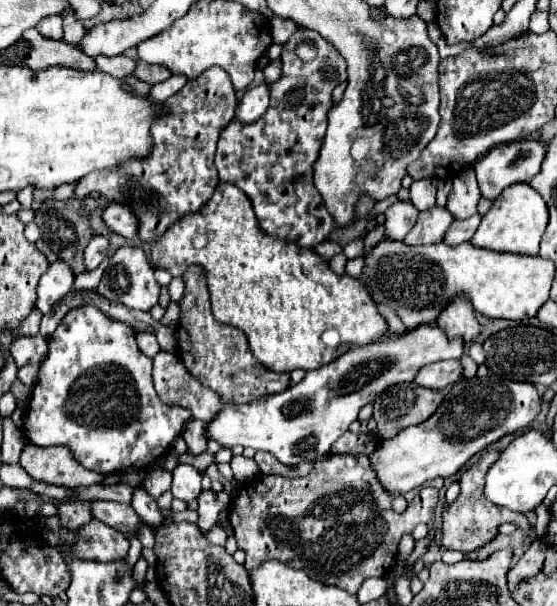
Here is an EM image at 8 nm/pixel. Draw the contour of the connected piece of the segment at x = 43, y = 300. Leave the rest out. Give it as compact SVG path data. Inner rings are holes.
M61 260L53 262L37 286L37 310L41 310L41 314L51 312L53 306L73 288L73 280L75 276L69 272L67 264L61 264Z

